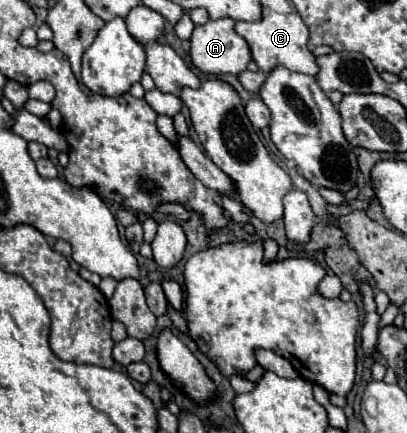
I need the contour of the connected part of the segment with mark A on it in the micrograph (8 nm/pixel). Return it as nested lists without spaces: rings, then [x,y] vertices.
[[[208,19],[204,25],[196,25],[190,37],[190,59],[196,69],[208,75],[222,75],[222,73],[232,73],[238,75],[246,69],[250,63],[250,49],[246,41],[236,35],[234,31],[234,21],[232,19]]]

